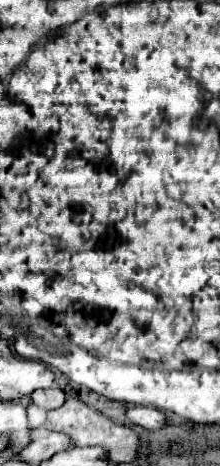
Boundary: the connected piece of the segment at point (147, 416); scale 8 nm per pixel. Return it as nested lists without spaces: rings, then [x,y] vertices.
[[[131,407],[125,411],[125,415],[131,423],[141,425],[145,429],[161,429],[167,425],[165,415],[153,407]]]

